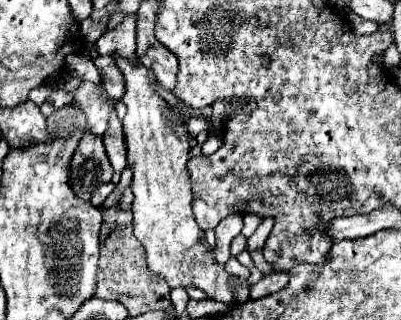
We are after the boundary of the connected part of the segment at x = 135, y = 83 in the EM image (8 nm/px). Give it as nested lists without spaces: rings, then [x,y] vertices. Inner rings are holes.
[[[114,57],[118,69],[126,77],[124,103],[128,113],[124,117],[128,165],[134,171],[132,177],[132,225],[134,235],[142,243],[148,255],[148,269],[152,275],[166,279],[170,289],[174,287],[198,287],[206,291],[214,301],[232,303],[234,289],[242,283],[240,277],[226,273],[224,265],[216,263],[212,247],[206,243],[204,231],[196,225],[192,215],[192,191],[188,179],[188,129],[170,129],[162,121],[162,105],[168,105],[150,87],[154,73],[140,63],[134,67],[128,59]]]

